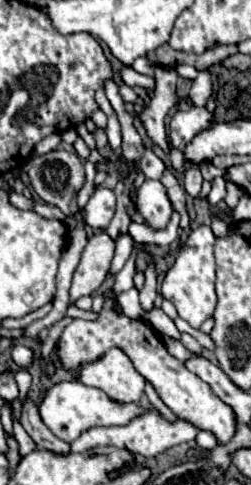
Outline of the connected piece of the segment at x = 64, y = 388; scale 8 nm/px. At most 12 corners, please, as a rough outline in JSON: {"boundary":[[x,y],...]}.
{"boundary":[[79,381],[57,383],[39,403],[65,443],[91,427],[127,425],[145,409],[115,403]]}

